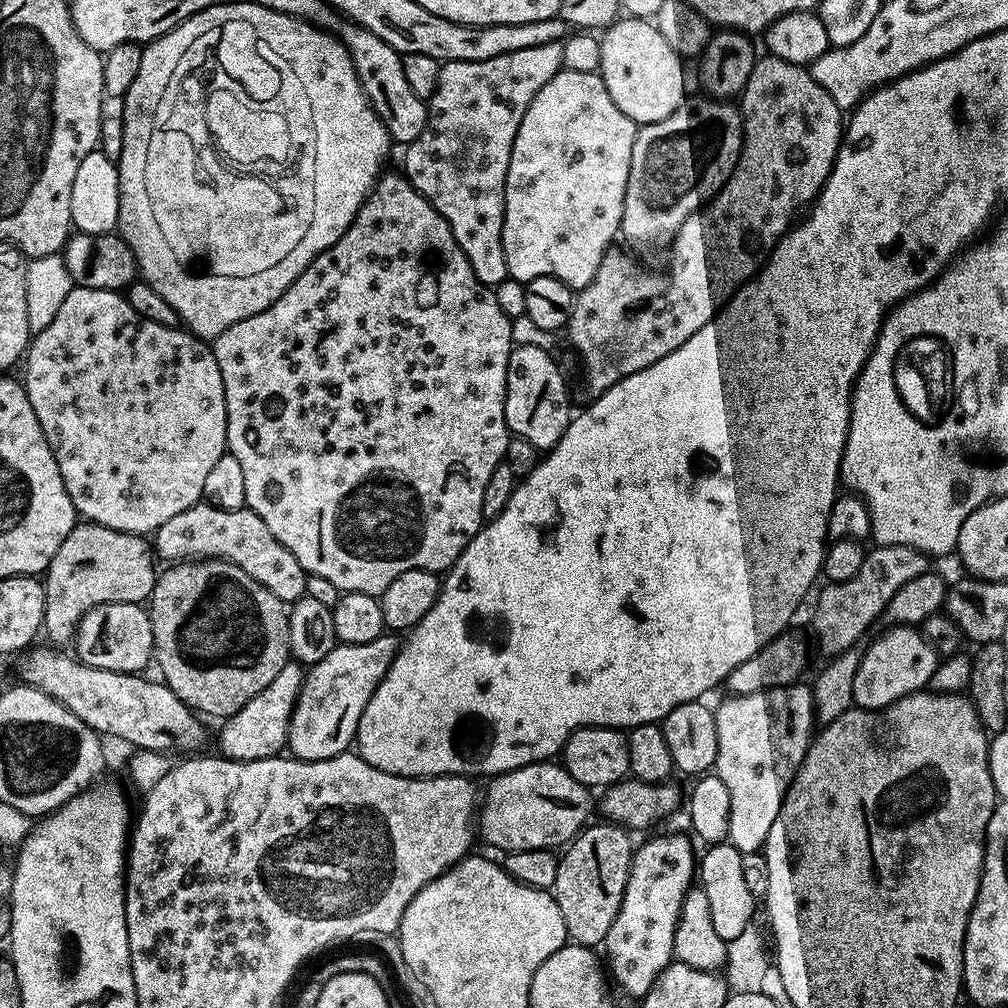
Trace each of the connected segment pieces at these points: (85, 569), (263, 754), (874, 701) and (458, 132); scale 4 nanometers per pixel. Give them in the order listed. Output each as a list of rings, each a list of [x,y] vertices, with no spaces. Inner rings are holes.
[[[91,522],[77,523],[70,530],[66,542],[58,546],[58,554],[54,554],[48,563],[48,571],[42,580],[46,598],[42,632],[53,640],[49,640],[53,645],[71,645],[76,635],[76,625],[94,606],[143,605],[151,597],[158,575],[158,560],[153,545],[144,540],[147,539],[135,532],[110,530]]]
[[[290,662],[278,670],[274,682],[262,690],[262,694],[254,694],[242,710],[227,717],[220,728],[219,751],[229,760],[261,760],[271,756],[279,756],[285,751],[288,743],[288,727],[294,706],[298,702],[298,694],[304,685],[306,672],[299,663]]]
[[[888,626],[885,632],[864,648],[864,657],[858,666],[858,674],[854,674],[854,698],[853,705],[857,708],[878,709],[890,706],[910,694],[928,688],[930,674],[934,674],[938,663],[937,649],[928,641],[923,634],[912,626]]]
[[[563,43],[547,44],[546,46],[530,46],[530,50],[514,50],[514,54],[498,54],[498,58],[486,58],[482,62],[441,63],[440,73],[438,74],[438,90],[434,90],[432,99],[427,101],[428,117],[426,118],[426,126],[422,130],[422,134],[418,134],[418,138],[413,144],[407,145],[403,149],[403,175],[407,176],[414,186],[414,190],[418,190],[418,194],[425,196],[434,206],[434,210],[438,210],[438,214],[442,214],[442,218],[446,218],[446,222],[450,226],[462,254],[466,254],[474,274],[481,282],[489,286],[501,284],[502,281],[509,279],[506,254],[502,246],[502,226],[504,225],[504,187],[506,186],[506,174],[510,166],[510,154],[514,146],[514,138],[518,134],[518,126],[522,122],[530,102],[538,94],[538,90],[542,90],[542,86],[546,86],[546,82],[550,82],[550,78],[554,78],[554,74],[558,74],[564,68],[563,49]]]

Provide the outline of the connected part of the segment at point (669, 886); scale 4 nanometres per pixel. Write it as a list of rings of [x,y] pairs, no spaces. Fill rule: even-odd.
[[[684,834],[667,835],[656,836],[633,851],[622,906],[602,945],[602,952],[608,955],[606,968],[610,976],[612,971],[617,986],[636,998],[643,998],[660,972],[674,960],[674,930],[682,898],[693,887],[698,872],[698,852],[692,849],[693,841]]]

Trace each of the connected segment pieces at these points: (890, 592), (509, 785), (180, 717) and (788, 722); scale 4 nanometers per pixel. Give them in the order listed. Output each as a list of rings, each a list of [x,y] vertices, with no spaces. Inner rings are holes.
[[[882,544],[865,555],[862,570],[846,582],[825,583],[820,597],[816,600],[816,613],[812,616],[812,628],[816,631],[816,644],[831,658],[847,648],[857,647],[861,643],[864,631],[884,614],[885,606],[894,598],[894,593],[905,582],[918,578],[918,574],[929,571],[930,560],[923,552],[901,544]]]
[[[541,762],[522,766],[518,770],[504,772],[501,776],[491,777],[487,781],[488,789],[483,789],[482,803],[478,808],[478,836],[492,848],[501,848],[507,854],[518,850],[542,850],[550,848],[560,850],[580,835],[589,823],[592,812],[593,793],[582,782],[574,782],[560,762]]]
[[[33,647],[19,657],[20,676],[24,679],[21,681],[65,704],[95,732],[105,737],[117,736],[118,739],[133,744],[131,747],[136,750],[145,748],[165,754],[192,754],[203,749],[200,748],[204,744],[201,717],[194,714],[187,704],[183,704],[167,684],[143,680],[145,677],[140,674],[95,668],[83,664],[75,655],[67,656],[64,653],[67,651],[47,647]]]
[[[797,682],[783,688],[767,688],[758,694],[729,695],[727,699],[714,708],[718,730],[714,775],[722,778],[726,790],[730,790],[727,843],[745,854],[759,853],[814,739],[814,698],[807,683]]]

